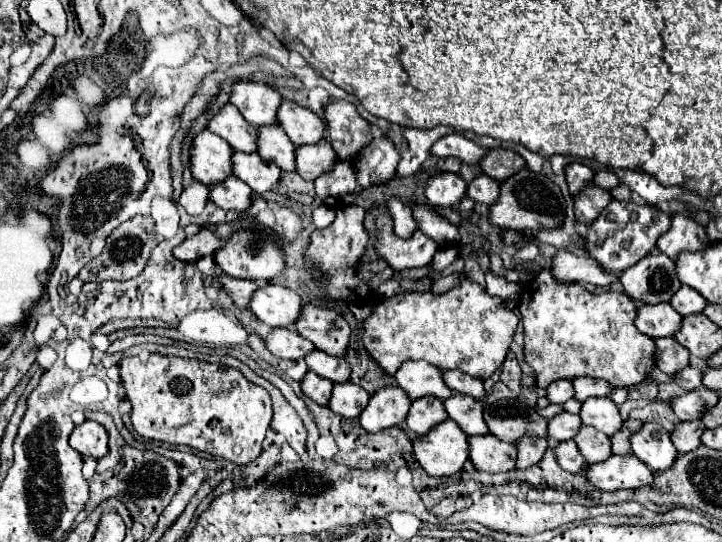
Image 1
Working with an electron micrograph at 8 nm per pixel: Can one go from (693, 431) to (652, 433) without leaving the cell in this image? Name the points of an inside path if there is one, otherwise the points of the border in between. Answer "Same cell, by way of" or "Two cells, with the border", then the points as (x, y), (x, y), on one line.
Two cells, with the border (670, 433), (671, 442), (673, 442), (673, 446), (675, 446), (677, 452), (680, 452), (680, 454)

